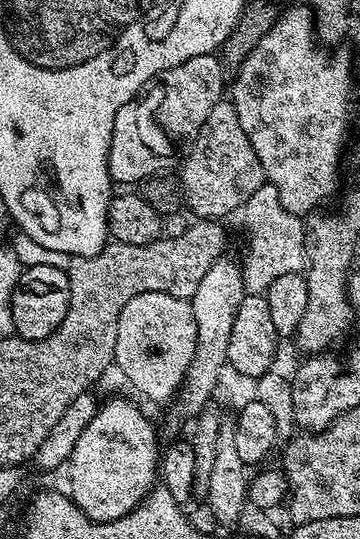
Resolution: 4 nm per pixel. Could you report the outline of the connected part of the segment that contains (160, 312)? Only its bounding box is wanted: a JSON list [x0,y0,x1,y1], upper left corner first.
[114,291,196,403]

